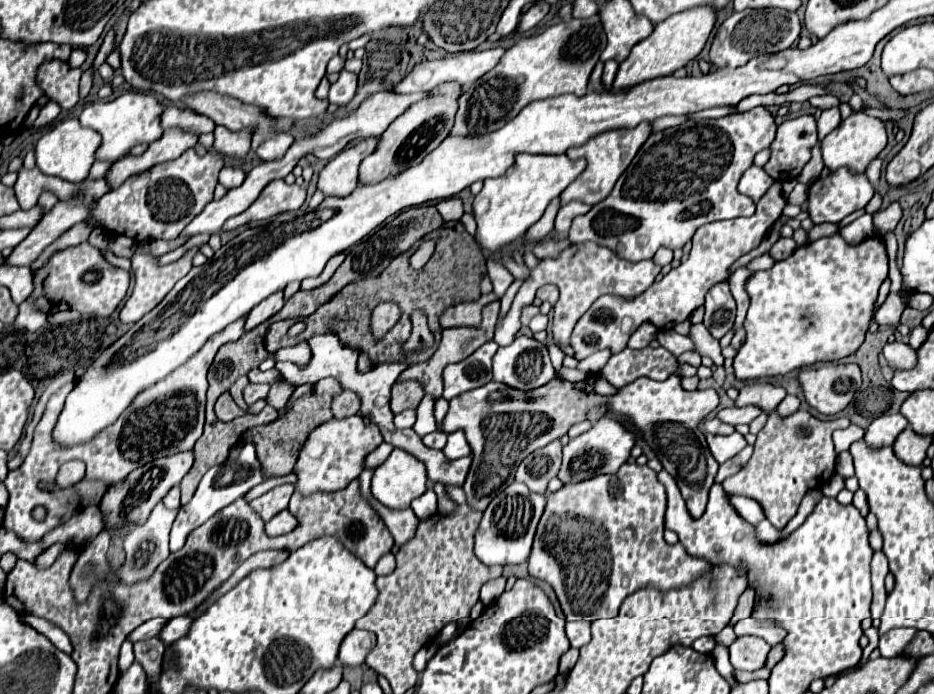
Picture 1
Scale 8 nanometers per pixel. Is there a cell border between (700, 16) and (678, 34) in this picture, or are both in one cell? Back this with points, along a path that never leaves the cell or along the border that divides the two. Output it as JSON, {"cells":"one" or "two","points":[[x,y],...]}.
{"cells":"one","points":[[686,21]]}

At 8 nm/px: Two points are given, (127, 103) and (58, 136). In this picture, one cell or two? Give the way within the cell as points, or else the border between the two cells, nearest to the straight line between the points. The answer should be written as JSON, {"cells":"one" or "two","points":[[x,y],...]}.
{"cells":"two","points":[[77,116],[83,127],[94,129],[102,137],[102,145],[99,147],[98,152],[96,152],[96,160]]}

